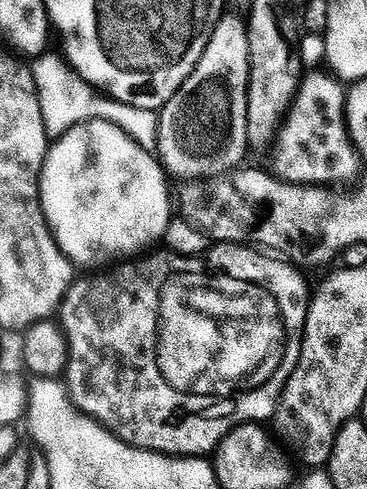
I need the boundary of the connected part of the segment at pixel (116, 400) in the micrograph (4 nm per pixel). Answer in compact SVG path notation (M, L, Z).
M160 249L157 255L147 255L121 262L103 273L89 274L92 275L89 279L77 278L66 293L58 312L58 323L68 344L68 397L80 413L95 419L121 441L140 451L157 451L159 455L173 457L208 457L233 431L233 420L222 413L221 407L212 407L208 399L184 399L184 425L166 427L170 425L168 421L172 421L174 391L165 386L163 377L158 374L157 347L162 322L159 301L170 280L187 276L184 267L192 267L192 263L184 263L184 255L176 255L167 249Z

